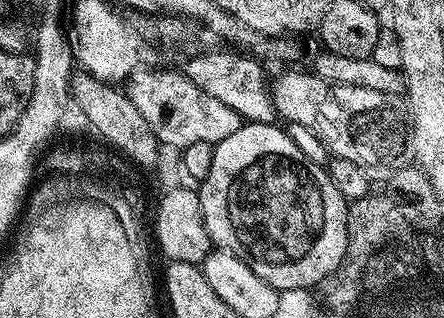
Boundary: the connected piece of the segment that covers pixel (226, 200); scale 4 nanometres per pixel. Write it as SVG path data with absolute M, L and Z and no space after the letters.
M246 122L236 128L232 136L217 142L212 156L212 172L208 172L201 182L198 199L211 243L217 249L240 256L260 280L272 284L272 288L279 292L288 289L309 291L310 286L317 287L338 269L343 256L348 253L347 199L337 190L327 167L304 158L281 125Z

